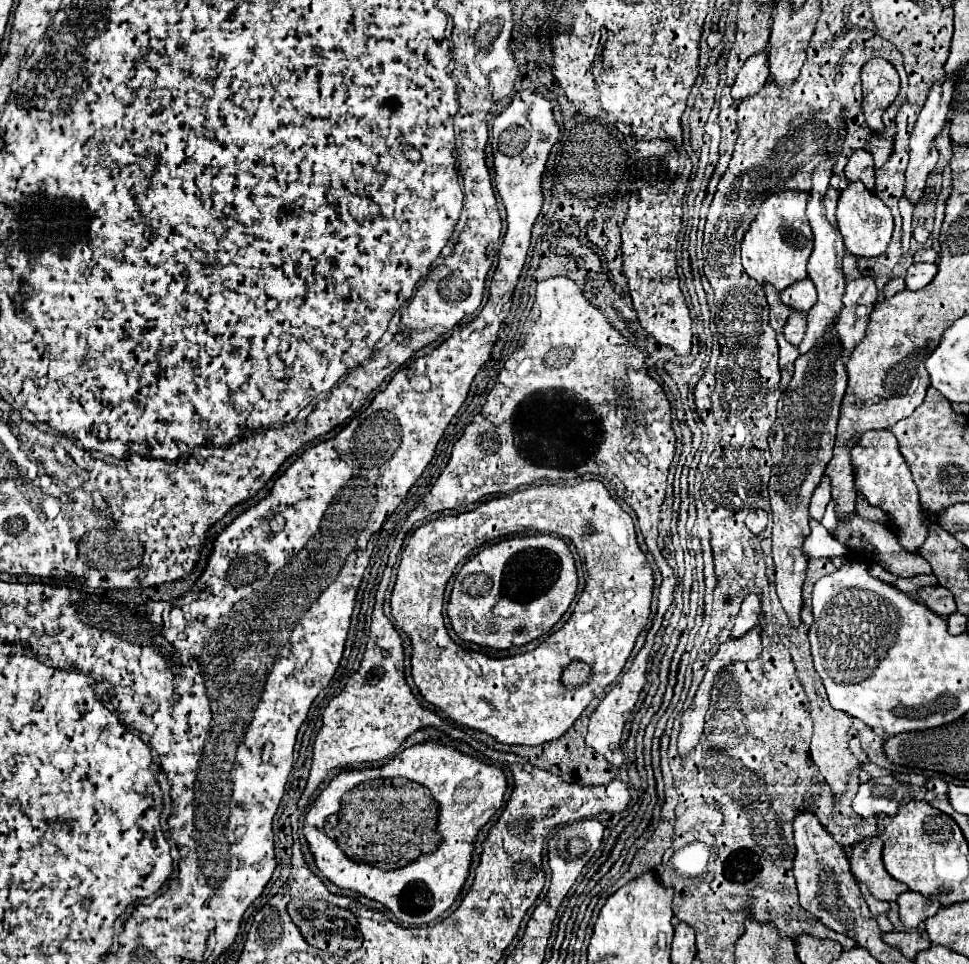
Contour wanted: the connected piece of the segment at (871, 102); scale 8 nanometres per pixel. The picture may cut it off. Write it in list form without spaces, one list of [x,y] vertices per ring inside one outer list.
[[[869,59],[861,69],[863,83],[863,115],[865,123],[873,133],[883,135],[885,123],[883,113],[897,99],[899,75],[895,67],[885,59]]]

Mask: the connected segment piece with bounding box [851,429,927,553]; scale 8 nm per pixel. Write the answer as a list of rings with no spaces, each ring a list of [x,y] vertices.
[[[881,429],[881,431],[867,431],[859,443],[851,449],[853,457],[853,469],[855,469],[855,487],[867,497],[867,501],[875,507],[881,507],[897,525],[899,543],[911,551],[917,553],[919,545],[923,545],[923,539],[927,535],[927,527],[923,521],[927,519],[927,513],[919,505],[919,495],[915,491],[915,483],[911,477],[911,471],[899,455],[899,447],[895,443],[895,437]]]

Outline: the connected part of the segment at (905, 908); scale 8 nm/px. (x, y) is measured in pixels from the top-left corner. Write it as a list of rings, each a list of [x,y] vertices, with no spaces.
[[[915,891],[901,893],[897,903],[899,903],[899,919],[905,927],[917,927],[927,917],[935,915],[937,909],[941,907],[939,903],[923,897],[921,893],[915,893]]]

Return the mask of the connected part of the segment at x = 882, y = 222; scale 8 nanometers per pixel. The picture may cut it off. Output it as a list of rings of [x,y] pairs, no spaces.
[[[849,183],[839,197],[837,205],[837,227],[845,239],[845,249],[857,257],[877,257],[885,253],[891,233],[893,233],[893,215],[863,183]]]

